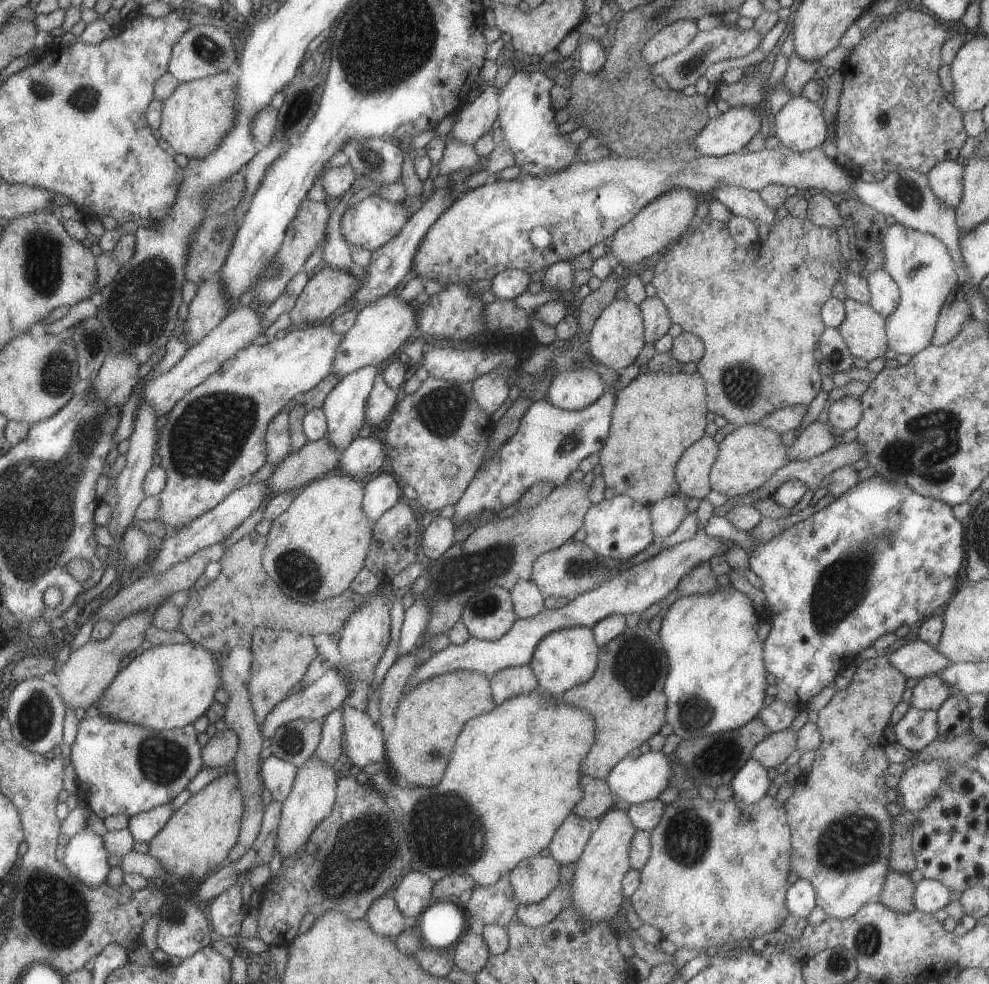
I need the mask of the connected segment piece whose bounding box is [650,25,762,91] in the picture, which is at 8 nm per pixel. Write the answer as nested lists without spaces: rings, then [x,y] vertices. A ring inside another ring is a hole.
[[[725,25],[712,28],[708,31],[697,31],[695,36],[689,41],[687,46],[678,50],[675,54],[662,58],[659,62],[650,66],[652,74],[659,74],[668,84],[669,89],[674,91],[681,91],[689,84],[695,84],[710,64],[715,64],[720,60],[727,60],[729,58],[739,58],[745,56],[752,50],[757,49],[759,41],[762,36],[757,34],[753,29],[731,30]]]

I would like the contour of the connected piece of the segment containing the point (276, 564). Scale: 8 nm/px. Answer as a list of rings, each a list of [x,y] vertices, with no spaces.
[[[329,473],[318,477],[306,488],[301,488],[287,510],[271,521],[265,536],[262,567],[289,600],[304,605],[336,597],[349,588],[357,572],[368,565],[372,525],[361,508],[364,486],[364,482],[349,475],[336,476]]]

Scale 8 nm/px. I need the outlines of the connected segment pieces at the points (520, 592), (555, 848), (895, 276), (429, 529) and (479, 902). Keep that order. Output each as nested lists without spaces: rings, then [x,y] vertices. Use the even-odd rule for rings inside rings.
[[[532,580],[517,581],[510,597],[517,619],[535,616],[544,609],[544,596]]]
[[[572,812],[558,826],[548,844],[553,860],[556,860],[561,866],[569,864],[569,862],[576,862],[581,856],[591,833],[589,820],[578,817]]]
[[[896,222],[892,226],[889,225],[884,234],[882,268],[898,284],[900,292],[896,309],[884,318],[888,349],[912,357],[930,344],[941,305],[958,284],[955,263],[947,247],[937,237],[911,230]]]
[[[437,514],[421,533],[421,552],[432,561],[453,544],[454,524],[447,517]]]
[[[502,876],[495,884],[473,887],[464,910],[469,923],[480,920],[485,925],[505,927],[515,918],[518,904],[510,882]]]

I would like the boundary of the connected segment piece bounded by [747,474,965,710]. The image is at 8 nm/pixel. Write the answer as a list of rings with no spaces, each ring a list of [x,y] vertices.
[[[877,474],[861,481],[855,486],[840,494],[833,502],[804,520],[785,529],[777,536],[761,542],[759,538],[752,537],[753,548],[748,552],[748,565],[759,578],[762,585],[762,592],[765,595],[771,614],[771,628],[766,640],[763,643],[762,657],[767,672],[775,676],[776,694],[773,696],[778,701],[795,705],[798,710],[806,708],[806,702],[818,694],[824,686],[827,686],[835,675],[847,664],[851,663],[858,651],[865,650],[871,643],[887,632],[895,632],[903,624],[911,627],[923,618],[929,618],[941,611],[945,604],[953,596],[957,582],[957,570],[963,562],[963,526],[951,513],[951,507],[943,501],[931,497],[924,497],[911,490],[907,485],[900,485],[895,481],[887,481]]]

